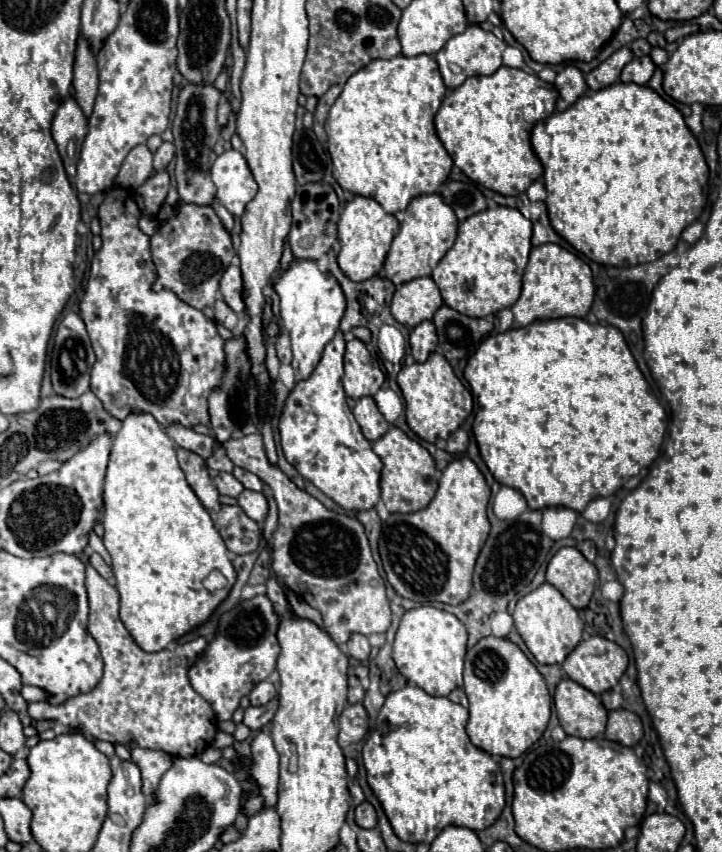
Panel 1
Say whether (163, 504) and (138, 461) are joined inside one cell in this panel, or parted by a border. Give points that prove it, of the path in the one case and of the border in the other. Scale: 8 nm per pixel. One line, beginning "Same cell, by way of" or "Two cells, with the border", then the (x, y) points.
Same cell, by way of (151, 486)

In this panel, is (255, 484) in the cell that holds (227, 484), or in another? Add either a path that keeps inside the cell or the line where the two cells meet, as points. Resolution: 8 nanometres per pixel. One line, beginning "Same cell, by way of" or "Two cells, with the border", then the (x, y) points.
Two cells, with the border (232, 473), (243, 484), (243, 487), (245, 487), (245, 489)

